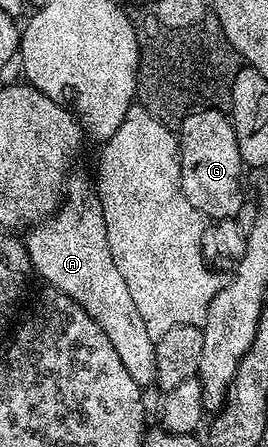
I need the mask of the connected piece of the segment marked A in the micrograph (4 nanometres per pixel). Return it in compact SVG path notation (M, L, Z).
M70 173L65 183L63 201L57 211L44 222L37 223L24 235L25 251L34 275L45 281L46 287L59 291L63 296L71 296L99 328L103 328L103 336L111 340L115 352L119 352L119 360L123 360L123 368L127 368L131 380L135 380L142 388L152 387L157 381L157 343L147 332L147 324L143 316L139 316L139 308L135 308L135 300L131 300L131 292L127 292L127 280L123 280L123 272L115 268L113 253L109 247L107 220L103 220L103 204L97 195L97 188L92 177L85 174Z

